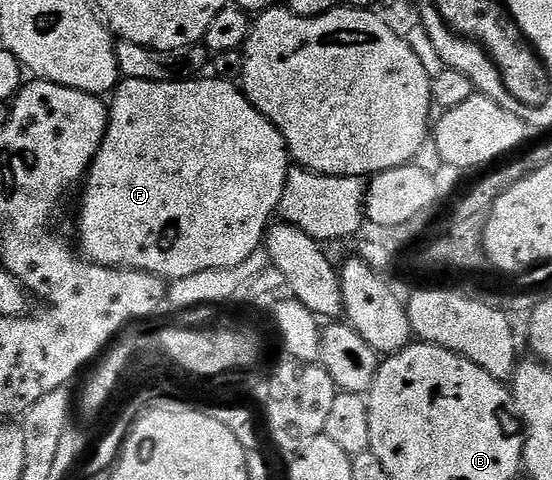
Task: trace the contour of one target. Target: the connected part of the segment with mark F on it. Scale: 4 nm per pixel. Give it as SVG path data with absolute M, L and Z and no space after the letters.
M195 78L180 82L140 82L123 79L119 83L112 96L114 105L111 103L108 108L110 127L106 130L106 138L93 164L90 165L88 177L84 182L86 193L82 196L82 217L78 220L78 232L82 235L81 251L91 264L99 264L105 268L128 268L132 272L147 272L160 277L163 282L173 282L200 274L201 271L238 267L263 247L266 233L279 211L285 180L292 167L290 151L286 149L284 138L276 130L276 126L255 110L253 102L237 83L221 78L206 79Z

